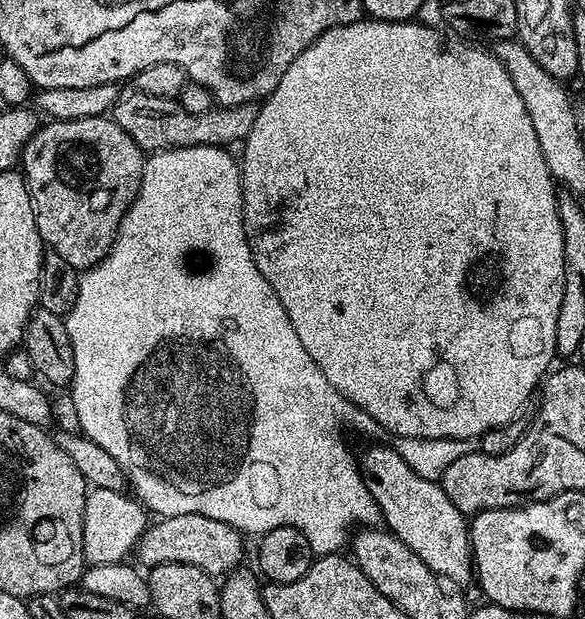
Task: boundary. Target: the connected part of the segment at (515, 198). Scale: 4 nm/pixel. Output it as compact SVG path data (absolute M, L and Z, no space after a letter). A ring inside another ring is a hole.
M358 20L358 21L356 21L356 22L352 22L352 23L351 23L351 24L347 24L347 25L346 25L346 26L337 26L337 27L332 27L332 28L330 28L330 30L325 30L325 31L323 31L323 32L322 32L322 34L321 34L321 35L320 35L320 36L318 36L318 38L317 38L317 39L316 39L316 40L314 40L314 42L313 42L313 43L312 43L312 44L311 44L311 45L310 45L310 46L309 46L309 47L307 47L307 48L306 48L306 50L304 50L304 51L303 51L303 52L302 52L302 54L301 54L301 55L299 55L299 56L298 56L298 58L297 58L297 59L295 59L295 61L293 61L293 63L292 63L292 64L291 64L291 68L287 68L287 72L283 72L283 80L279 80L279 84L278 84L278 85L277 85L277 87L275 87L275 88L274 88L274 90L272 90L272 91L271 91L271 92L270 92L270 93L269 93L269 97L268 97L268 98L266 98L266 99L264 99L264 101L262 101L262 102L261 102L261 103L260 103L260 106L259 106L259 109L258 109L258 110L257 110L257 115L256 115L256 116L255 116L255 120L254 120L254 126L253 126L253 127L252 127L252 128L251 128L251 130L250 130L250 134L249 134L249 135L247 135L247 136L246 136L246 137L245 137L245 139L244 139L244 141L243 141L243 147L245 147L245 155L243 155L243 156L242 156L242 158L239 158L239 165L240 165L240 168L241 168L241 221L242 221L242 223L243 223L243 237L245 237L245 238L246 238L246 240L247 240L247 241L248 241L248 242L249 242L249 247L250 247L250 248L251 248L251 252L252 252L252 253L253 253L253 259L254 259L254 260L255 260L255 264L256 264L256 265L257 265L257 267L258 267L258 268L259 268L259 272L263 272L263 276L264 276L264 277L265 277L265 279L266 279L266 280L267 280L267 284L271 284L271 288L275 288L275 292L276 292L276 293L277 293L277 295L278 295L278 296L279 296L279 300L280 300L280 301L281 301L281 303L282 303L282 304L283 304L283 308L284 308L284 309L285 309L285 311L286 311L286 312L287 312L287 316L288 316L288 317L289 317L289 319L290 319L290 320L291 320L291 324L292 324L292 326L293 326L293 327L295 327L295 333L297 333L297 335L299 335L299 341L301 341L301 342L302 342L302 344L303 344L303 348L307 348L307 353L309 353L309 354L310 354L310 355L311 355L311 360L315 360L315 364L319 364L319 368L320 368L320 369L321 369L321 371L322 371L322 372L323 372L323 376L327 376L327 380L328 380L328 381L329 381L329 383L331 383L331 384L332 384L332 386L333 386L333 387L334 387L334 388L335 388L335 389L336 389L336 390L337 390L337 391L339 391L339 393L341 393L341 394L342 394L342 395L343 395L343 396L344 396L344 398L347 398L347 399L349 399L349 401L351 401L351 402L353 402L353 403L355 403L355 404L356 404L356 405L357 405L357 407L359 407L359 409L360 409L360 410L362 410L362 411L363 411L363 412L364 412L364 413L365 413L365 414L366 414L366 415L367 415L367 416L371 416L371 417L372 417L372 418L373 418L373 419L374 419L374 420L375 420L375 421L376 421L376 422L377 422L377 424L378 424L378 427L380 427L380 429L381 429L381 430L382 430L382 431L384 431L384 430L390 430L390 432L391 432L391 433L393 433L393 436L396 436L396 437L397 437L397 438L464 438L464 439L466 439L466 440L472 440L472 438L473 438L473 440L477 440L477 439L480 439L480 436L481 436L481 434L482 434L482 433L483 433L483 432L487 432L487 431L488 431L488 430L490 430L490 429L491 429L491 428L499 428L499 427L500 427L500 426L505 426L505 425L507 425L507 423L509 423L509 422L512 422L512 421L514 421L514 419L516 419L516 418L517 418L517 417L518 417L518 415L520 415L520 414L517 414L517 413L519 413L519 412L520 412L520 410L521 410L521 405L523 405L523 404L524 404L524 402L525 402L525 401L527 401L527 400L528 400L528 398L529 398L529 397L531 397L531 396L532 396L532 394L533 394L533 389L535 389L535 390L534 390L534 394L535 394L535 391L536 391L536 390L537 390L537 389L538 389L538 387L540 387L540 386L541 386L541 385L542 385L542 382L543 382L543 379L544 379L544 378L545 378L545 377L546 377L546 375L548 375L548 374L549 374L549 373L550 373L550 370L551 370L551 367L552 367L552 366L553 366L553 365L554 365L554 363L553 363L553 364L552 364L552 362L553 362L553 358L554 358L554 359L555 359L555 355L556 355L556 354L557 354L557 350L556 350L556 322L557 322L557 321L558 321L558 320L559 320L559 308L560 308L560 301L561 301L561 299L562 299L562 297L563 297L563 227L562 227L562 225L561 225L561 224L560 224L560 218L559 218L559 208L558 208L558 207L557 207L557 200L558 200L558 197L559 197L559 190L556 190L556 188L557 188L557 189L558 189L558 187L557 187L557 186L556 186L556 185L555 185L555 179L554 179L554 176L553 176L553 174L552 174L552 172L551 172L551 171L550 171L550 170L549 170L549 168L548 168L548 166L547 166L547 160L545 160L545 159L544 159L544 156L543 156L543 152L541 152L541 151L540 151L540 146L539 146L539 139L538 139L538 137L537 137L537 136L535 136L535 131L534 131L534 127L533 127L533 124L531 124L531 119L530 119L530 117L529 117L529 116L528 116L528 114L527 114L527 110L526 110L526 109L525 109L525 108L524 108L524 104L523 104L523 99L522 99L522 97L521 97L521 96L519 96L519 92L517 92L517 91L516 91L516 90L515 90L515 85L514 85L514 84L513 84L513 83L512 83L512 82L511 82L511 76L509 76L509 75L508 75L508 72L507 72L507 70L506 70L506 68L504 68L504 66L503 66L503 64L502 64L502 63L501 63L501 62L500 62L500 60L498 60L498 59L497 59L497 58L496 58L496 56L495 56L495 54L494 54L494 53L493 53L493 52L490 52L490 51L489 51L489 50L488 50L488 49L487 49L487 51L485 51L485 50L480 50L480 48L479 48L479 47L477 47L477 46L464 46L464 44L463 44L463 43L461 43L461 42L448 42L448 40L447 40L447 39L445 39L445 38L444 38L444 36L443 36L443 35L441 35L441 34L440 34L440 32L439 32L439 31L437 31L437 30L432 30L432 28L431 28L431 27L429 27L429 26L420 26L420 24L419 24L419 23L420 23L420 21L417 21L417 20L410 20L410 21L407 21L407 22L379 22L379 21L376 21L376 20Z

